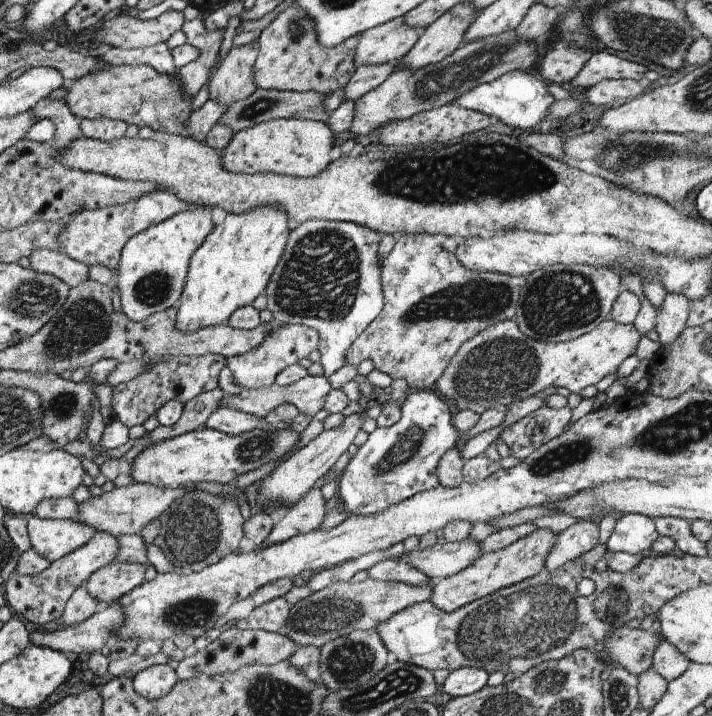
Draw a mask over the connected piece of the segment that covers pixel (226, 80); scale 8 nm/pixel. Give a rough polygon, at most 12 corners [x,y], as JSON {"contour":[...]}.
{"contour":[[259,41],[232,47],[209,80],[232,104],[256,89]]}

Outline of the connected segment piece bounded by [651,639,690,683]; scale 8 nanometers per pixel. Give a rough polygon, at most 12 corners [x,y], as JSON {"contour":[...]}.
{"contour":[[661,640],[652,668],[669,683],[690,661],[671,642]]}

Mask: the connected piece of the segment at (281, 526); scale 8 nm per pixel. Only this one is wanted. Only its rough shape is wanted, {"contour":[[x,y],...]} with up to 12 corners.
{"contour":[[310,489],[277,519],[260,547],[318,529],[326,503]]}

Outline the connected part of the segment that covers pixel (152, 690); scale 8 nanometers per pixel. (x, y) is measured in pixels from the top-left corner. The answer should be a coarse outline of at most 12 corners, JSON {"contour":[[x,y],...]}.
{"contour":[[152,665],[131,676],[135,691],[150,700],[179,681],[174,667]]}

